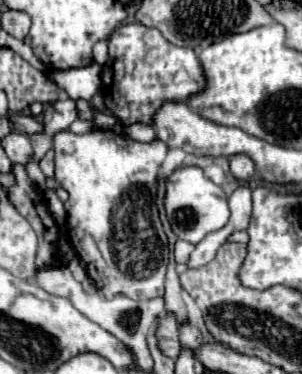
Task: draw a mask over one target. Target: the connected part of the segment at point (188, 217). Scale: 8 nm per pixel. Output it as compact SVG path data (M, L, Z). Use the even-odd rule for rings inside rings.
M178 167L166 181L166 215L168 221L172 223L176 235L192 245L200 243L208 233L222 229L228 223L230 209L228 209L228 197L218 187L212 183L200 167Z

